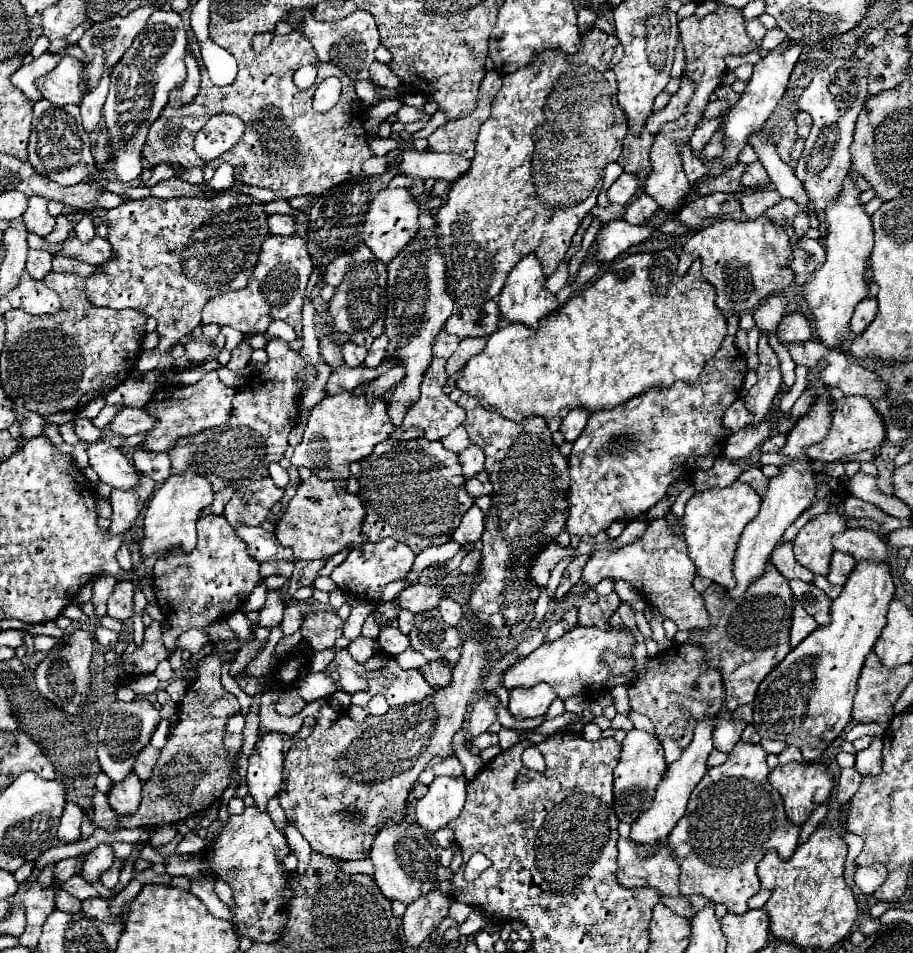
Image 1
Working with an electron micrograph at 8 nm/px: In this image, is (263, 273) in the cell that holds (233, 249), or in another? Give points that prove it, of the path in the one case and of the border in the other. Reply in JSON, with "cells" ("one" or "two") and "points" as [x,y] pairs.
{"cells":"two","points":[[210,301],[217,295],[247,288],[247,283],[250,281],[253,269],[259,260],[263,241],[269,235]]}

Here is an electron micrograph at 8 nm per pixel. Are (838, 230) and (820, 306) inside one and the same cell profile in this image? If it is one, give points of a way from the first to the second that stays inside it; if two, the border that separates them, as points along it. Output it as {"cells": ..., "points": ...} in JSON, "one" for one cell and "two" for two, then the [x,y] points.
{"cells":"one","points":[[823,308]]}

